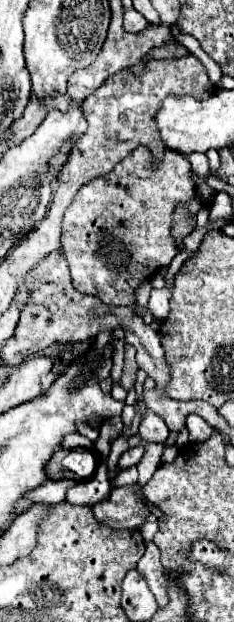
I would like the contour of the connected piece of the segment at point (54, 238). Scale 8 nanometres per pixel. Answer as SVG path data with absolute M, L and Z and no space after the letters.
M192 54L188 58L150 60L142 76L134 76L128 70L120 70L118 74L110 76L110 80L106 80L94 94L90 94L82 102L82 112L86 116L88 130L82 136L78 136L78 140L74 140L72 144L68 160L62 172L58 174L58 190L52 198L46 218L38 222L32 232L28 232L28 240L30 244L34 244L34 250L48 254L60 246L62 214L66 206L72 202L74 194L80 190L80 186L88 182L88 178L108 174L118 162L122 162L122 158L130 156L132 150L138 148L138 144L152 150L150 154L154 162L162 162L162 156L168 148L160 136L154 116L162 108L162 100L166 96L192 96L204 100L213 92L214 86L208 80L206 68Z

